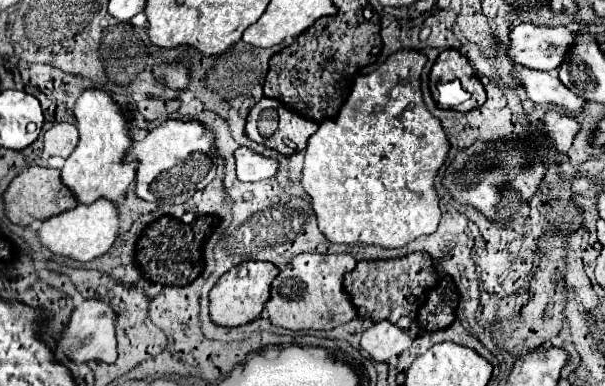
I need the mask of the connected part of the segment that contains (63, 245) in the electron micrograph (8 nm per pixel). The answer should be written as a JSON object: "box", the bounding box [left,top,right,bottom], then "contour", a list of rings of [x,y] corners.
{"box":[37,199,119,263],"contour":[[[99,199],[91,205],[77,205],[75,209],[69,209],[61,215],[55,215],[43,221],[37,231],[37,237],[39,237],[39,243],[45,249],[49,249],[53,255],[61,255],[61,257],[87,263],[109,251],[109,247],[113,245],[117,237],[117,231],[119,231],[117,207],[107,199]]]}

